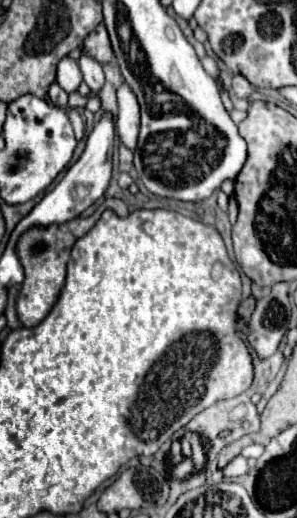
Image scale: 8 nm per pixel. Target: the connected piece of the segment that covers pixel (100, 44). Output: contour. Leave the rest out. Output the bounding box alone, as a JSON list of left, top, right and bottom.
[82,23,114,65]

